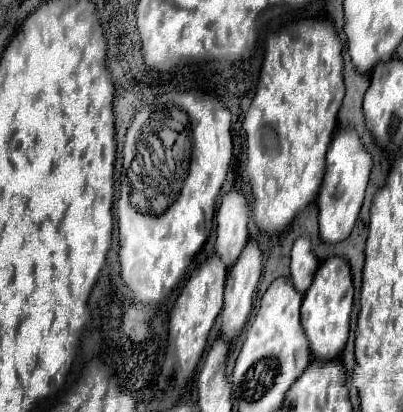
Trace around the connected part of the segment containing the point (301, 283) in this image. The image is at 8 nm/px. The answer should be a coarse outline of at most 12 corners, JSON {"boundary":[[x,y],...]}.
{"boundary":[[309,238],[291,248],[291,280],[301,294],[311,286],[319,260]]}

